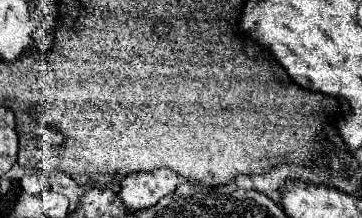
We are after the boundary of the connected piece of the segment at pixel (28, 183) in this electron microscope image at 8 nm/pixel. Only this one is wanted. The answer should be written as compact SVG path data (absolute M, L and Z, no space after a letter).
M23 177L21 187L23 187L23 191L37 195L37 193L43 193L49 189L49 181L47 181L47 177Z

